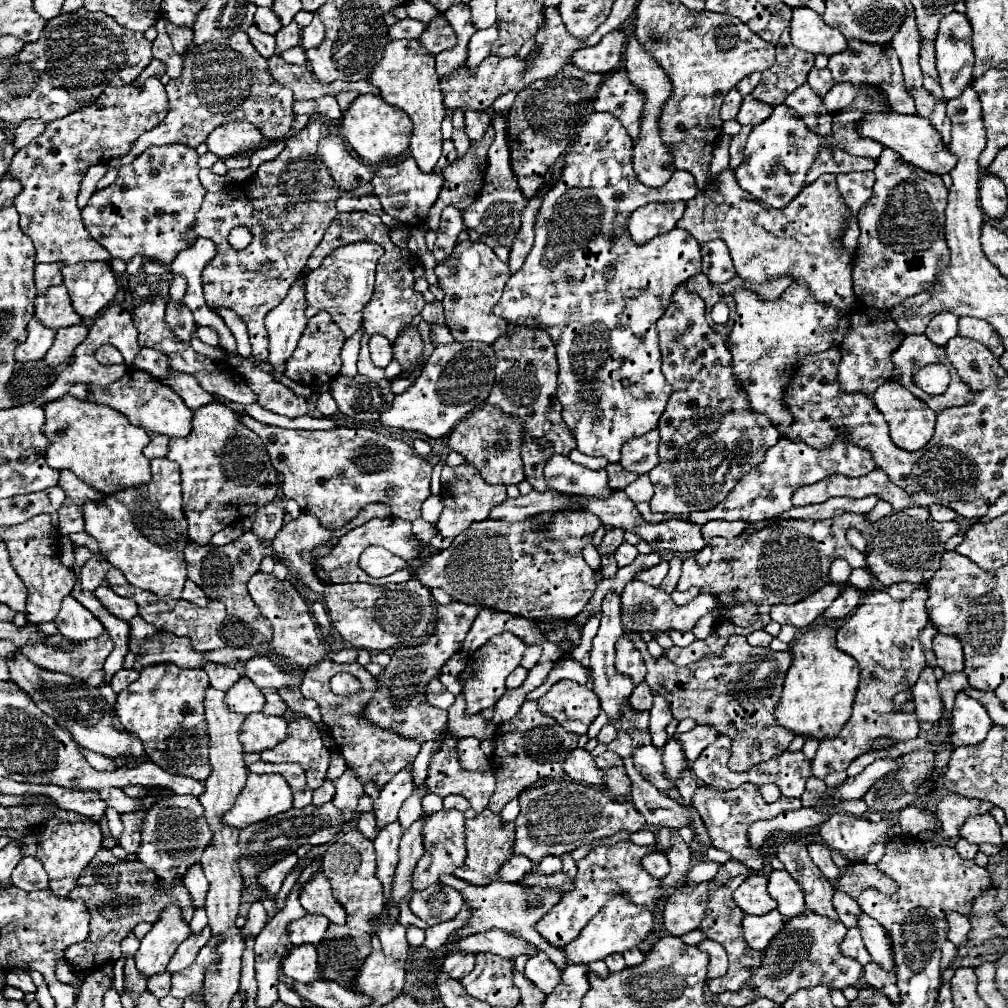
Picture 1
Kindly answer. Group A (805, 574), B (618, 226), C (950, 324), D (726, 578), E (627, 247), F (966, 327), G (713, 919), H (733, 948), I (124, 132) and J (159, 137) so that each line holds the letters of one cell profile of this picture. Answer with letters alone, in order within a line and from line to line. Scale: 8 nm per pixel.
A D
B E
C
F
G H
I
J

